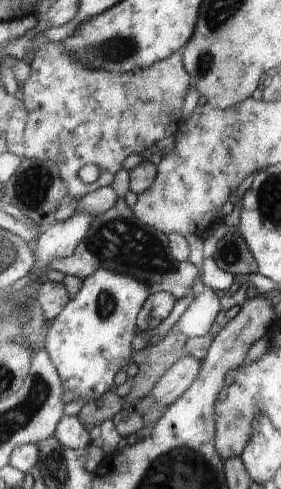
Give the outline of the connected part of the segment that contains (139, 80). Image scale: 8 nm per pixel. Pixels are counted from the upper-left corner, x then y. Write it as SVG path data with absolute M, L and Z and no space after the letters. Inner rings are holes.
M43 39L34 53L29 78L21 88L27 111L23 156L53 162L73 198L81 199L101 187L111 187L123 160L152 148L167 136L175 136L183 124L181 107L191 82L181 54L155 62L147 66L149 70L135 70L135 74L109 74L83 66L67 52L62 41ZM91 164L98 166L101 173L95 182L85 184L79 178L79 171Z

